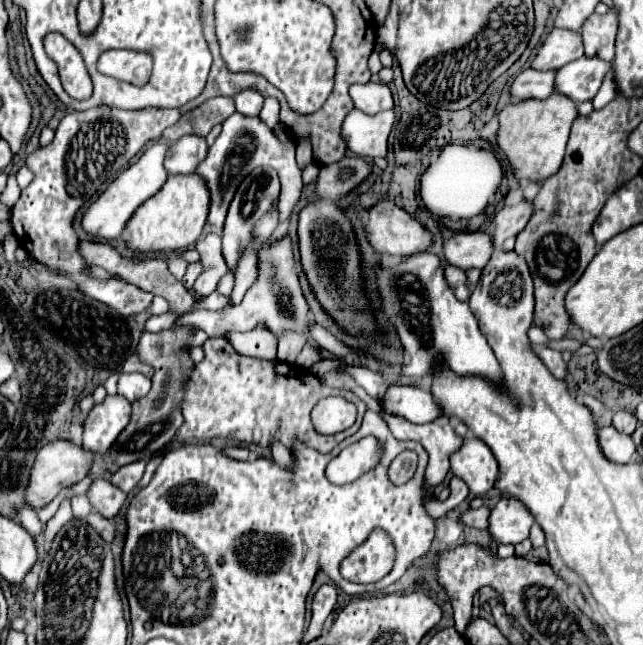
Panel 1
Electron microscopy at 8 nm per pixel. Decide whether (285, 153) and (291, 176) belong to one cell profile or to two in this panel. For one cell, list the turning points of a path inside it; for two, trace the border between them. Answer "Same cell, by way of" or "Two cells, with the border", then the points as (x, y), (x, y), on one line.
Same cell, by way of (290, 164)

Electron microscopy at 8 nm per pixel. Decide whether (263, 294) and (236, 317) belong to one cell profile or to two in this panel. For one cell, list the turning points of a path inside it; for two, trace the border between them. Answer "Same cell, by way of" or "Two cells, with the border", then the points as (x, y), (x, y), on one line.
Same cell, by way of (251, 309)

